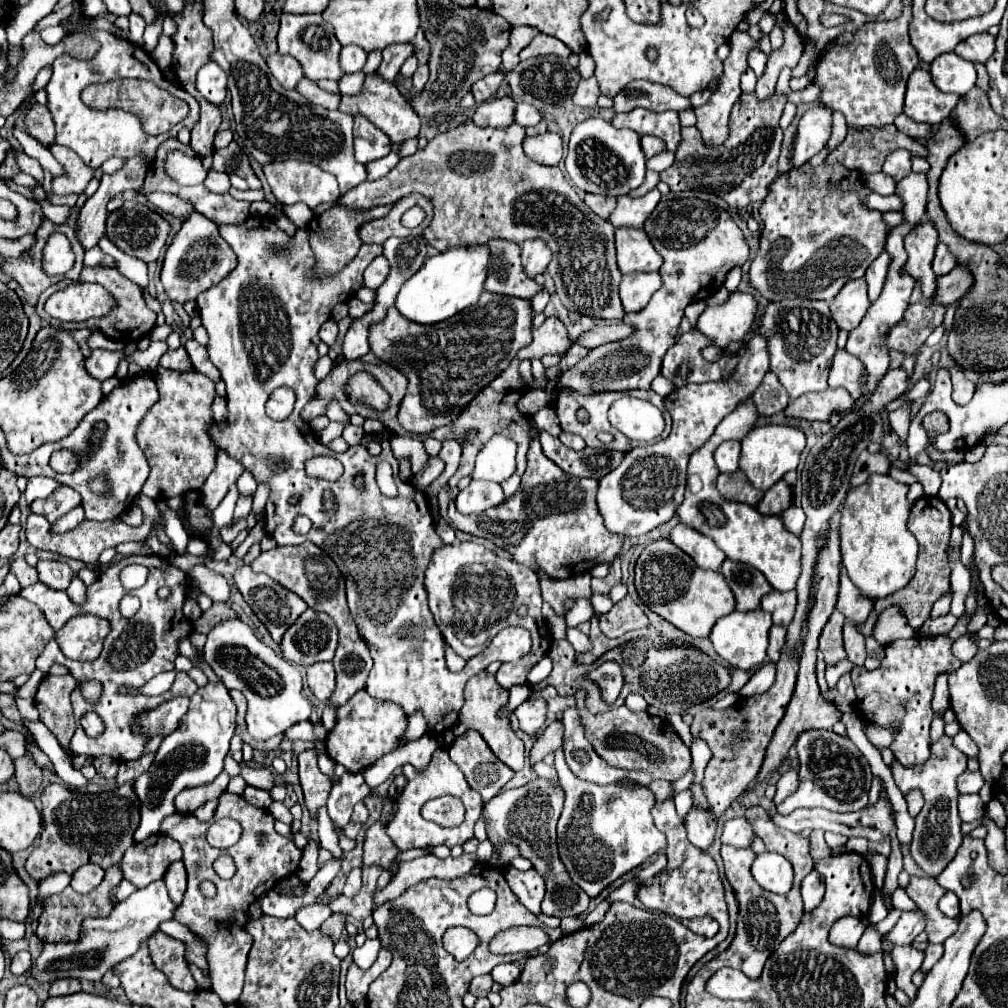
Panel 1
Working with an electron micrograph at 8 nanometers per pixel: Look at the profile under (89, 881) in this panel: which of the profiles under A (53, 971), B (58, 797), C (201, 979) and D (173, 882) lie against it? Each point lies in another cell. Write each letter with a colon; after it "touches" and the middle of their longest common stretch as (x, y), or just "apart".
A: apart
B: touches (89, 863)
C: apart
D: apart

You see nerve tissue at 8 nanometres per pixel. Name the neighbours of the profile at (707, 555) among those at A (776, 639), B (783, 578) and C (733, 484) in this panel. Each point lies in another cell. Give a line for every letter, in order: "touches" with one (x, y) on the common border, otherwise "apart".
A: apart
B: touches (707, 536)
C: apart

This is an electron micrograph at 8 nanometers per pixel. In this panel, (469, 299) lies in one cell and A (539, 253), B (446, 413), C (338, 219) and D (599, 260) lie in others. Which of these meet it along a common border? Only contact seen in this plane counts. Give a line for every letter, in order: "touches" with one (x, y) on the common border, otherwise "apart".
A: apart
B: touches (439, 321)
C: apart
D: touches (463, 242)

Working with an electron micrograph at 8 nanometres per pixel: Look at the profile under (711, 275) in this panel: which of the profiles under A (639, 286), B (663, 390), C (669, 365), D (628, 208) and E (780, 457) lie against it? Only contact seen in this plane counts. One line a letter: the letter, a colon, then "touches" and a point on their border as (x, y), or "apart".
A: touches (651, 297)
B: touches (653, 379)
C: touches (666, 352)
D: touches (650, 212)
E: apart

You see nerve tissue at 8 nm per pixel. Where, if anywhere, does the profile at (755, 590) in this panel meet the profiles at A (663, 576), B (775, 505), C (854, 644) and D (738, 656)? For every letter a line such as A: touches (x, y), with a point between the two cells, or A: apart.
A: touches (730, 588)
B: apart
C: apart
D: touches (746, 611)

